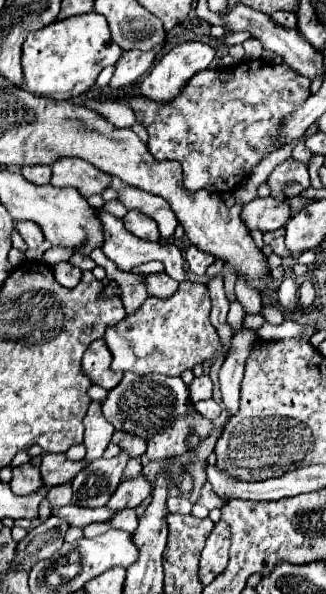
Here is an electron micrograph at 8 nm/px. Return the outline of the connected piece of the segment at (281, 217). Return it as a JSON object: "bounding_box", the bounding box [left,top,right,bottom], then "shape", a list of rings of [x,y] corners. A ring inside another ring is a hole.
{"bounding_box":[242,196,292,232],"shape":[[[272,196],[254,198],[242,208],[242,220],[250,230],[252,228],[258,228],[262,232],[278,230],[290,220],[290,216],[292,216],[290,202],[288,200],[278,202],[278,198]]]}

